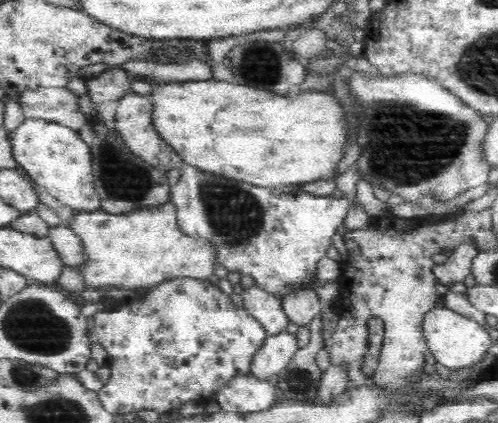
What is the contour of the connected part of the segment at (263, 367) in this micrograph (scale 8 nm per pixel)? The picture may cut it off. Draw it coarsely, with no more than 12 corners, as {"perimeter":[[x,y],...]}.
{"perimeter":[[286,330],[268,336],[250,373],[268,380],[284,370],[300,346]]}

